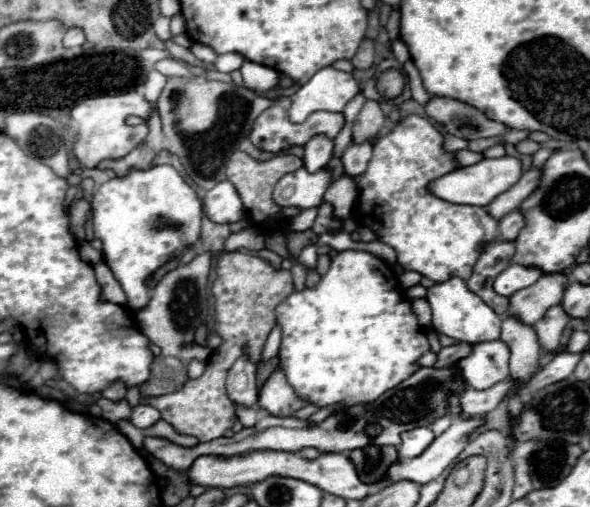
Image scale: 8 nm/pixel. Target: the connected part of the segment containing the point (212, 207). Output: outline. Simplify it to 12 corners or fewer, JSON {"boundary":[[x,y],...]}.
{"boundary":[[222,181],[204,197],[210,221],[244,219],[242,201],[232,183]]}

